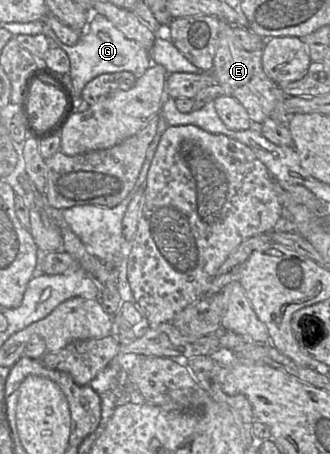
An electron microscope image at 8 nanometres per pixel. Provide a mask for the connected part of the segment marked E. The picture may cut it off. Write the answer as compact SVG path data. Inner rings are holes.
M221 21L212 74L215 82L223 87L225 96L235 98L245 108L253 124L273 120L288 125L293 116L287 115L284 110L284 101L288 96L265 74L262 67L262 50L246 51L237 46L233 38L233 27L226 21Z

